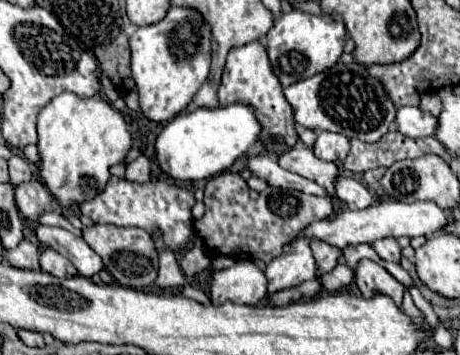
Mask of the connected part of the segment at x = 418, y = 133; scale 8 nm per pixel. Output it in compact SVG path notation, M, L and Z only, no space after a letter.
M402 106L396 112L396 130L408 138L424 138L430 136L436 128L436 118L424 114L416 106Z

